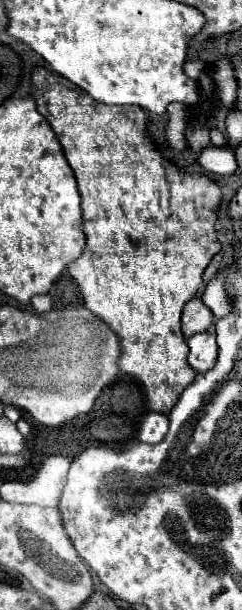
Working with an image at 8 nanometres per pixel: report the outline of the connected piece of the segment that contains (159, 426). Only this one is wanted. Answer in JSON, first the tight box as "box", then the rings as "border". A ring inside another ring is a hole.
{"box":[139,413,169,443],"border":[[[147,413],[143,425],[141,425],[141,431],[139,431],[139,441],[143,443],[157,443],[157,441],[163,441],[165,433],[169,429],[169,417],[163,415],[163,413]]]}

